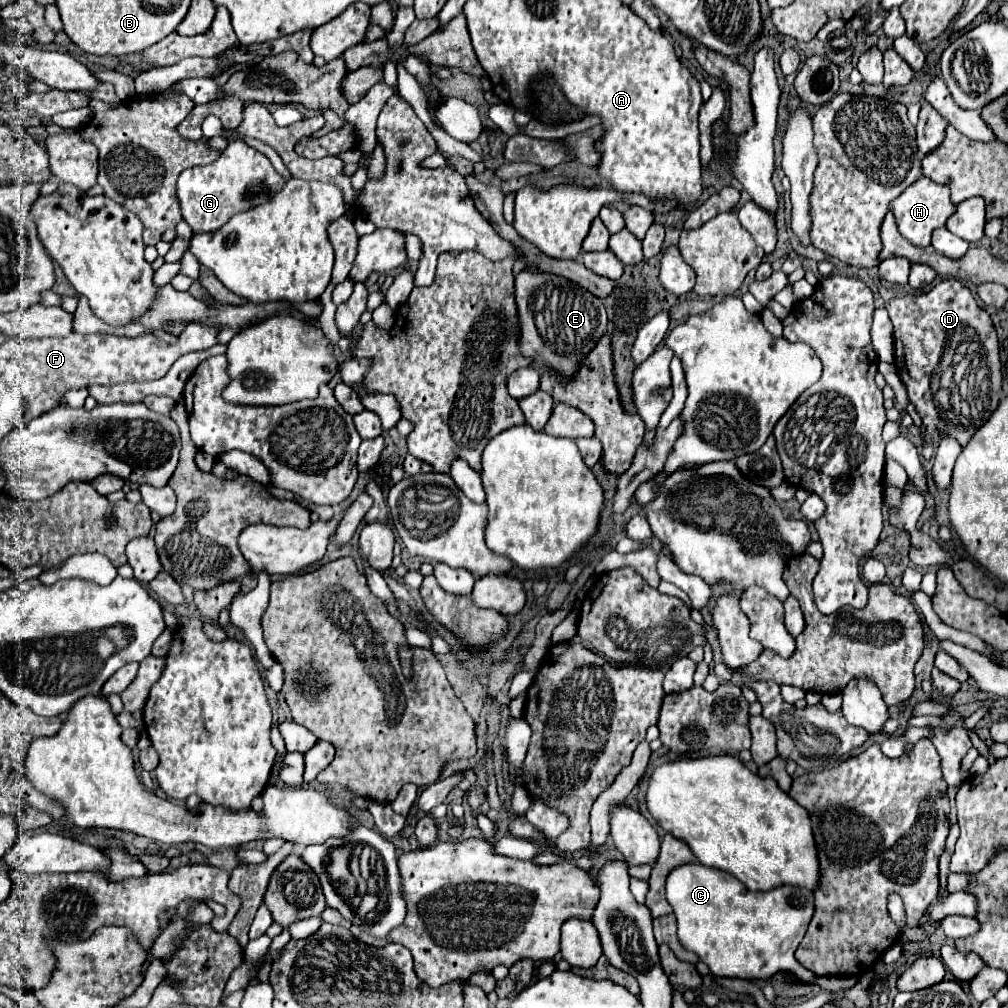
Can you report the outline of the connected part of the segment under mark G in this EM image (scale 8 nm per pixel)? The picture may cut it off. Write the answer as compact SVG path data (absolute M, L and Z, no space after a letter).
M230 141L228 149L214 165L190 167L178 179L178 199L184 221L192 227L192 233L210 233L220 229L228 217L240 211L248 211L266 203L274 193L284 187L286 179L276 173L266 155L248 147L244 141Z

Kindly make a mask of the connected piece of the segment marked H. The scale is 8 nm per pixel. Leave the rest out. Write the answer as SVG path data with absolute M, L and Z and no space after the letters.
M920 177L900 197L896 197L890 203L890 211L894 211L900 235L904 239L908 239L912 245L926 247L926 245L930 245L932 231L946 225L946 219L956 211L956 205L950 201L950 189L930 181L928 177Z

